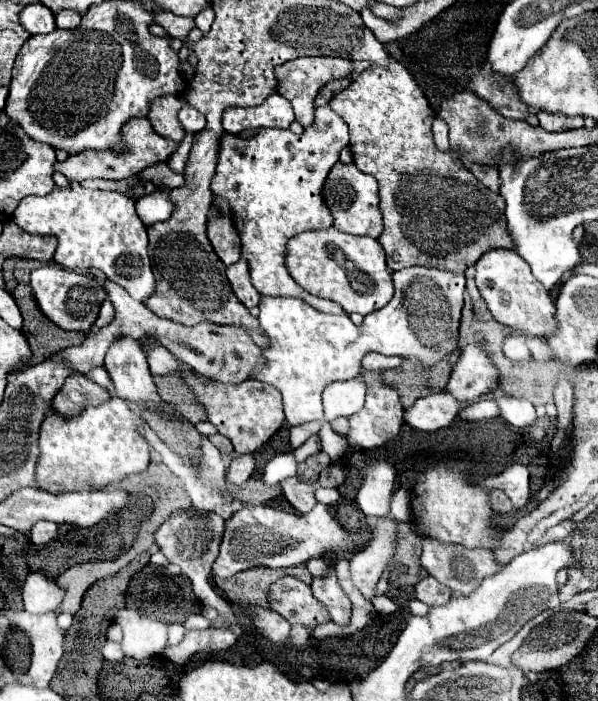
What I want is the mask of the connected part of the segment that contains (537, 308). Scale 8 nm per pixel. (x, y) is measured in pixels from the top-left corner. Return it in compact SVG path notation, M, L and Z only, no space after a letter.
M490 249L490 253L484 253L482 259L478 259L476 267L476 285L486 299L486 305L492 313L492 317L510 327L524 333L530 333L540 339L548 339L556 333L556 305L550 297L550 291L546 291L540 281L532 275L530 265L518 257L514 249Z

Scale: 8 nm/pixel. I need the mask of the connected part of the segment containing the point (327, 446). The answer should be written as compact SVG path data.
M326 423L322 429L320 429L320 439L322 439L322 449L330 455L330 459L336 463L336 461L340 461L340 457L344 455L344 451L346 451L346 447L348 447L348 443L344 441L344 437L340 437L338 433L334 433L332 431L332 427L330 427L330 423Z

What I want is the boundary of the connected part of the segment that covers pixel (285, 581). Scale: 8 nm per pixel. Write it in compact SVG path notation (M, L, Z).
M282 577L270 585L268 605L272 611L288 619L290 625L302 625L310 631L330 621L326 607L316 597L312 597L310 585L294 577Z

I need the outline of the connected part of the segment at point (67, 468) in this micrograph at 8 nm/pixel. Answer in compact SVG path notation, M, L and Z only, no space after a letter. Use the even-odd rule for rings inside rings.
M112 397L100 407L86 407L78 417L64 419L54 409L46 413L40 433L40 461L38 485L50 489L58 485L56 493L80 489L104 489L108 483L122 481L128 475L140 473L150 463L150 443L142 435L142 419L128 409L126 401Z

